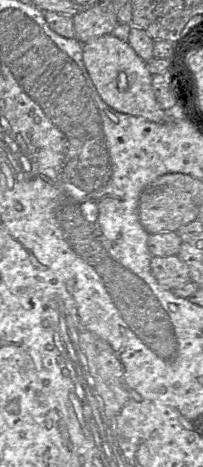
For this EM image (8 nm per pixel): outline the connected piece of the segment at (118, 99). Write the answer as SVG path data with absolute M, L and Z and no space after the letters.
M112 34L91 39L83 43L83 62L102 101L114 110L155 123L183 118L177 111L166 111L157 102L152 86L153 75L147 62L135 52L128 41L122 41Z

